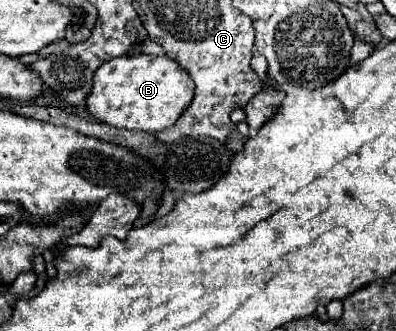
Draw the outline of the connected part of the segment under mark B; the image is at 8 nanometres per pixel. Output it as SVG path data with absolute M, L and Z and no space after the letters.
M138 54L120 56L102 64L94 74L94 86L86 98L90 114L114 128L160 132L172 126L194 98L190 74L170 56Z

